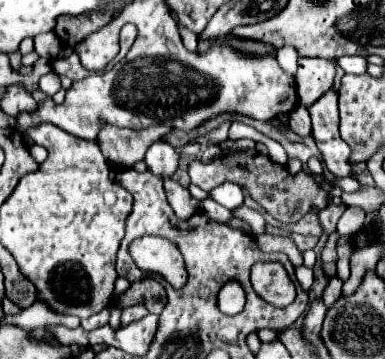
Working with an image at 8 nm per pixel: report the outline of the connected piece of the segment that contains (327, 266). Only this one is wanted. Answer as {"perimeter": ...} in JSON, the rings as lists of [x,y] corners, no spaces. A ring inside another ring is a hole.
{"perimeter":[[[332,232],[328,236],[328,244],[322,252],[322,262],[324,262],[324,270],[328,272],[328,276],[336,274],[336,238],[338,238],[338,232]]]}

